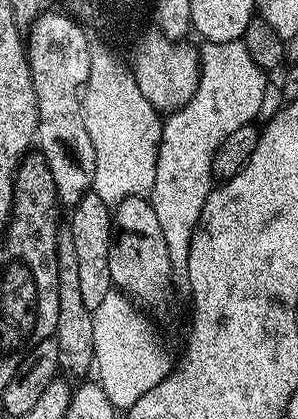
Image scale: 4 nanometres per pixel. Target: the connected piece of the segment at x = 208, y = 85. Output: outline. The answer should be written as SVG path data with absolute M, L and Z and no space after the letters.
M243 40L239 41L227 41L226 43L218 43L217 41L204 41L199 46L198 52L200 54L200 82L198 83L197 89L194 91L193 97L196 101L189 99L192 105L185 103L180 110L169 112L167 116L163 118L163 125L161 127L161 145L158 147L157 157L157 175L154 178L154 185L150 192L150 200L154 207L154 215L158 215L158 224L162 226L162 235L166 235L166 247L170 251L170 263L172 264L173 270L184 271L188 268L188 252L190 251L190 243L192 242L192 236L196 230L196 224L198 219L202 215L202 207L206 203L206 199L210 196L214 188L214 178L212 176L212 160L214 155L218 151L220 141L226 139L226 135L234 135L234 131L238 131L238 127L243 125L253 124L257 119L256 116L260 113L260 108L264 105L264 96L268 93L268 81L266 78L265 70L258 67L258 63L254 63L254 59L250 59L250 51L246 51Z

